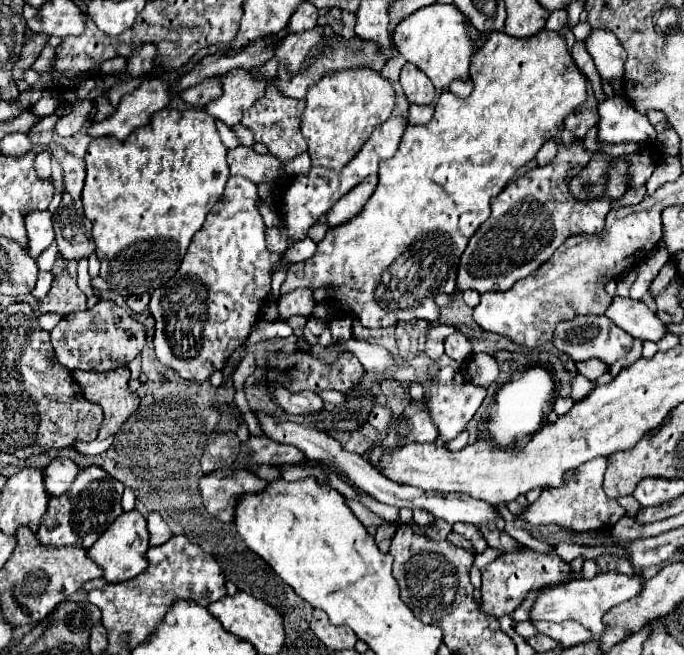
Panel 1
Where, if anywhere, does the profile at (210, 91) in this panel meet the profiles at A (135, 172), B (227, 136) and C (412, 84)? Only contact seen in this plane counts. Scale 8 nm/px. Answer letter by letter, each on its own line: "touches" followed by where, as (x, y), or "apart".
A: touches (196, 107)
B: apart
C: apart

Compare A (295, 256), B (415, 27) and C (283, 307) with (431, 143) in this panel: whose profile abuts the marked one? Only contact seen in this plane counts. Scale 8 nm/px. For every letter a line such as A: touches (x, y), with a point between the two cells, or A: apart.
A: touches (305, 260)
B: touches (470, 63)
C: touches (298, 289)

